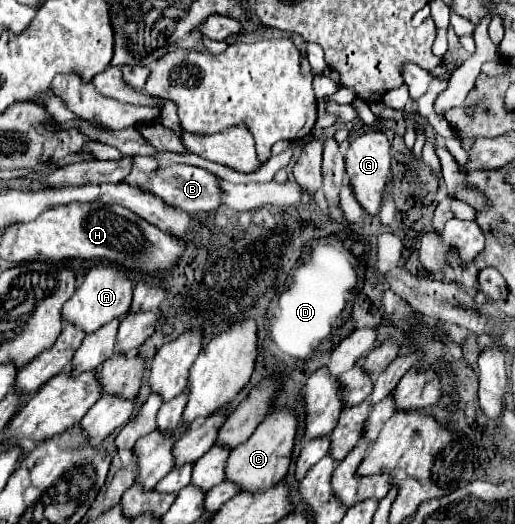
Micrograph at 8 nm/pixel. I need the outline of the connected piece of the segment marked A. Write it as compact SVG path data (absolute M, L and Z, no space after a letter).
M106 264L94 266L86 274L82 286L64 304L64 308L62 308L62 322L78 326L86 334L94 334L94 330L98 330L106 322L110 322L114 318L122 318L128 312L130 302L132 302L132 288L134 288L132 280L128 280L118 268L106 266Z

